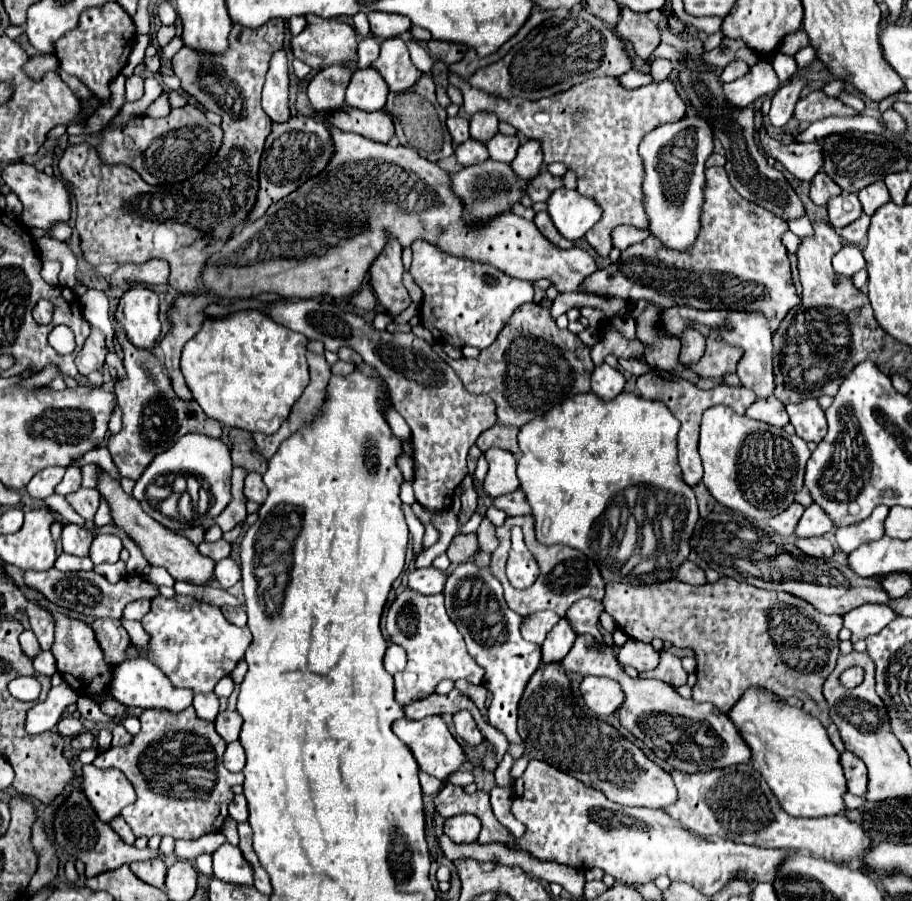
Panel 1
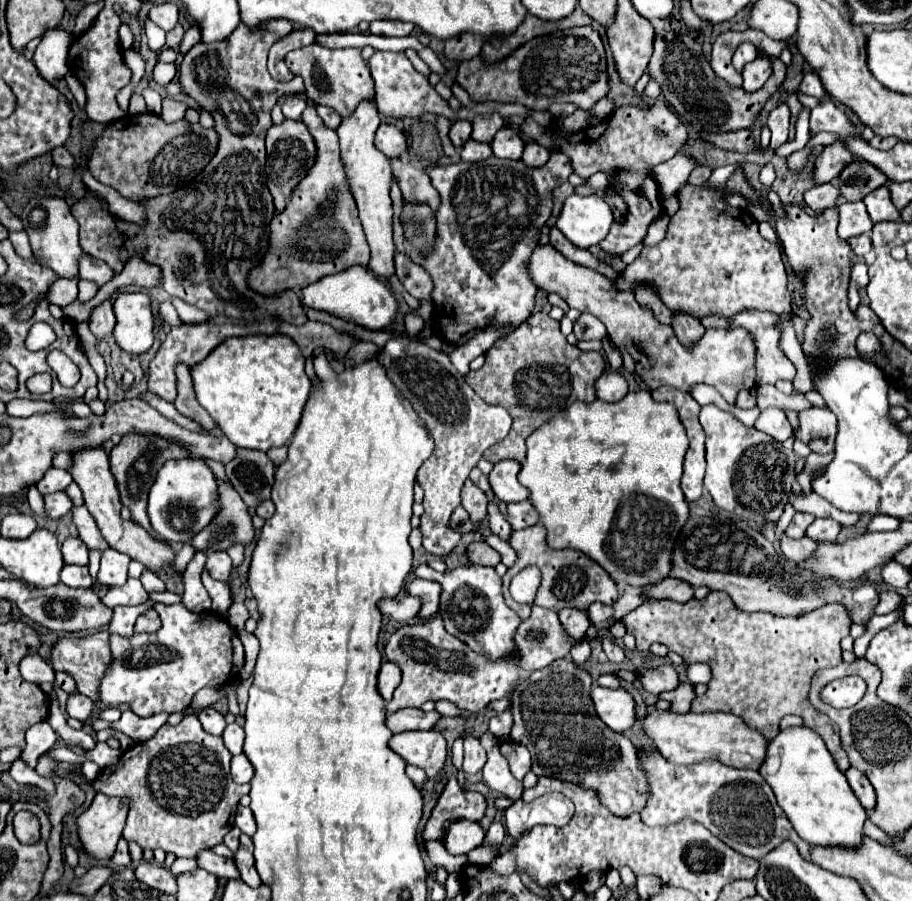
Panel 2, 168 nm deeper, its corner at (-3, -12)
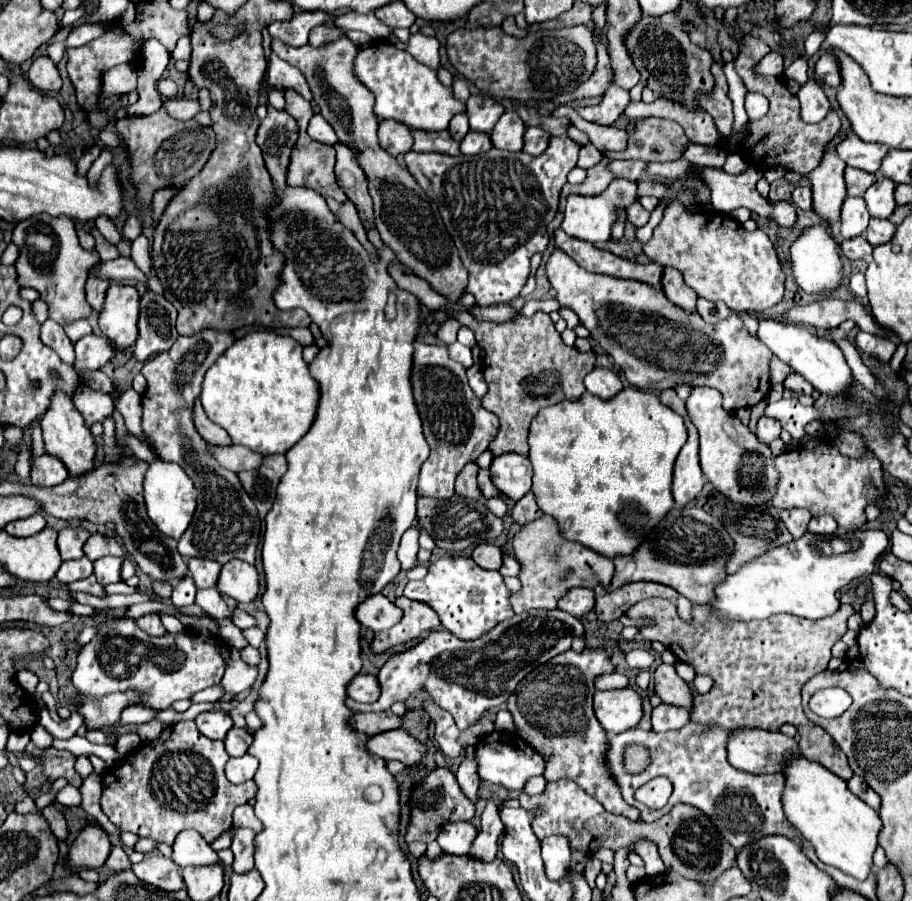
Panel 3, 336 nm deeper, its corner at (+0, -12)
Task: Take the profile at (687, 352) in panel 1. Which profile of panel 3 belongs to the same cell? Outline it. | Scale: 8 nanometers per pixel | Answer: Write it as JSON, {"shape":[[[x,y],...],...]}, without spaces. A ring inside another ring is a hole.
{"shape":[[[666,267],[664,269],[664,275],[662,275],[662,287],[664,287],[666,297],[674,305],[678,305],[678,307],[682,307],[686,311],[694,311],[698,295],[696,295],[696,291],[692,287],[688,287],[684,283],[680,271],[674,271],[672,267]]]}

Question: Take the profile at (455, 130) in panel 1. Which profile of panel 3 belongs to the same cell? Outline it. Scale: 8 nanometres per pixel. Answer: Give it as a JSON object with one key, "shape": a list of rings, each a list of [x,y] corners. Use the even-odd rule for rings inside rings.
{"shape":[[[458,113],[458,115],[454,115],[454,119],[450,121],[448,131],[450,131],[450,135],[452,135],[454,141],[460,141],[460,139],[470,131],[470,127],[468,127],[468,119],[466,119],[466,113]]]}

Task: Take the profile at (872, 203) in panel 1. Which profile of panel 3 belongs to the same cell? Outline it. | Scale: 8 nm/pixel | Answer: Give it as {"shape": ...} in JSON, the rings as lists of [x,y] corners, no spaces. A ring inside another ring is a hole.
{"shape":[[[878,177],[878,181],[868,187],[868,191],[864,193],[864,199],[872,217],[888,219],[892,215],[892,211],[896,209],[894,189],[896,189],[896,183],[886,177]]]}

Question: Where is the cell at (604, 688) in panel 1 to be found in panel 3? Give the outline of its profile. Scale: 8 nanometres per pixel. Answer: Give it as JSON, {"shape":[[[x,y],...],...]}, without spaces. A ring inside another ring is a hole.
{"shape":[[[634,689],[596,691],[594,713],[606,733],[622,733],[636,727],[644,715],[640,695]]]}

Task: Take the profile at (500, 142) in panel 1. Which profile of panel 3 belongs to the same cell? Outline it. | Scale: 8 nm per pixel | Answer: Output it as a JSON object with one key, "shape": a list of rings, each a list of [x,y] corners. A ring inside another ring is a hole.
{"shape":[[[506,111],[494,125],[494,131],[490,131],[490,139],[496,149],[522,151],[524,131],[526,131],[524,121],[514,111]]]}

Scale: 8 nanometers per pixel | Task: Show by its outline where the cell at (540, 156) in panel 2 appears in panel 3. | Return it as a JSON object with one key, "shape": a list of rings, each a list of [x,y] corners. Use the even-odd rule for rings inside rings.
{"shape":[[[528,127],[526,135],[524,135],[524,151],[530,155],[542,155],[548,147],[550,137],[552,135],[540,127]]]}

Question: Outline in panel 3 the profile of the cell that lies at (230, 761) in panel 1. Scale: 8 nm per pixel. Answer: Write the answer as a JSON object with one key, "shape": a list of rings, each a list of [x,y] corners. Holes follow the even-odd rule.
{"shape":[[[242,755],[226,763],[226,777],[230,783],[244,783],[256,775],[256,769],[258,769],[258,759],[252,755]]]}

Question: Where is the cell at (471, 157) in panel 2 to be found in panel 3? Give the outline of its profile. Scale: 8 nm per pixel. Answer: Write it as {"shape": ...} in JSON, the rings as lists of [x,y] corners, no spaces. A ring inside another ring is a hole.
{"shape":[[[468,131],[466,137],[460,141],[460,151],[462,155],[478,155],[482,151],[492,149],[492,141],[488,133],[480,133],[480,131]]]}

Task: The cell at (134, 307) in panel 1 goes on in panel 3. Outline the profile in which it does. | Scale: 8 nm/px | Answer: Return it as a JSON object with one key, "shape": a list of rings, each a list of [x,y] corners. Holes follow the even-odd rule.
{"shape":[[[118,283],[108,287],[98,325],[118,349],[132,347],[134,339],[138,339],[138,311],[140,295],[136,287]]]}

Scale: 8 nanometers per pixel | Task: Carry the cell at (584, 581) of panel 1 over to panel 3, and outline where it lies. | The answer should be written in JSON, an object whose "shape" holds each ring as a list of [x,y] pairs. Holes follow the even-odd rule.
{"shape":[[[542,515],[540,519],[524,525],[514,537],[514,551],[522,565],[522,589],[510,597],[514,613],[524,613],[530,609],[554,609],[558,599],[566,595],[570,587],[606,589],[610,587],[610,579],[614,575],[612,559],[606,559],[604,555],[598,555],[576,541],[562,539],[558,523],[554,523],[554,517],[550,515]]]}

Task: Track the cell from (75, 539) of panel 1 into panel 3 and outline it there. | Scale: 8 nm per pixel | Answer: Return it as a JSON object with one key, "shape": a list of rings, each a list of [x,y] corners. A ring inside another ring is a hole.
{"shape":[[[64,527],[58,533],[58,551],[60,551],[62,559],[64,561],[80,559],[84,555],[82,545],[86,543],[88,537],[90,537],[90,533],[84,527]]]}

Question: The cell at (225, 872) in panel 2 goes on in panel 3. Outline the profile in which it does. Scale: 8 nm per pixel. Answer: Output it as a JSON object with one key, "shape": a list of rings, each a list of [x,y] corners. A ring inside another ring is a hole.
{"shape":[[[186,829],[178,833],[178,839],[174,839],[172,861],[180,867],[186,865],[198,867],[198,865],[214,865],[220,859],[216,851],[202,839],[202,835],[198,835],[192,829]]]}

